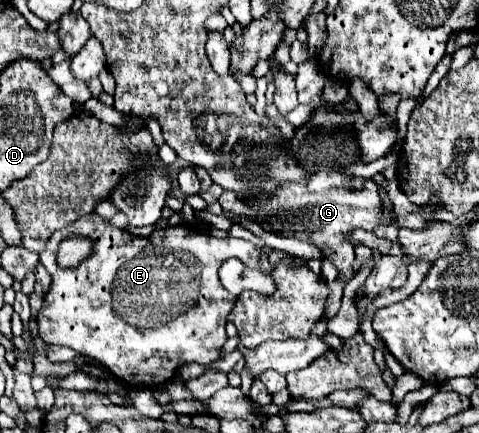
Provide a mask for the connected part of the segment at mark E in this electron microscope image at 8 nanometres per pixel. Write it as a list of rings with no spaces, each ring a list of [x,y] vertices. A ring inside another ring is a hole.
[[[96,212],[86,214],[74,224],[54,232],[46,244],[46,250],[40,254],[40,264],[52,276],[52,284],[36,318],[38,332],[44,342],[52,346],[68,346],[82,356],[96,358],[110,372],[114,372],[116,378],[130,386],[158,386],[170,380],[174,370],[182,364],[212,364],[220,358],[220,348],[226,342],[226,316],[232,310],[234,296],[222,288],[218,268],[230,256],[240,258],[250,268],[258,268],[256,246],[242,238],[216,238],[208,232],[186,228],[184,224],[154,230],[144,238],[130,234],[126,228],[112,226],[108,218],[102,218]],[[72,234],[88,236],[94,250],[76,268],[60,268],[56,262],[58,246]]]

